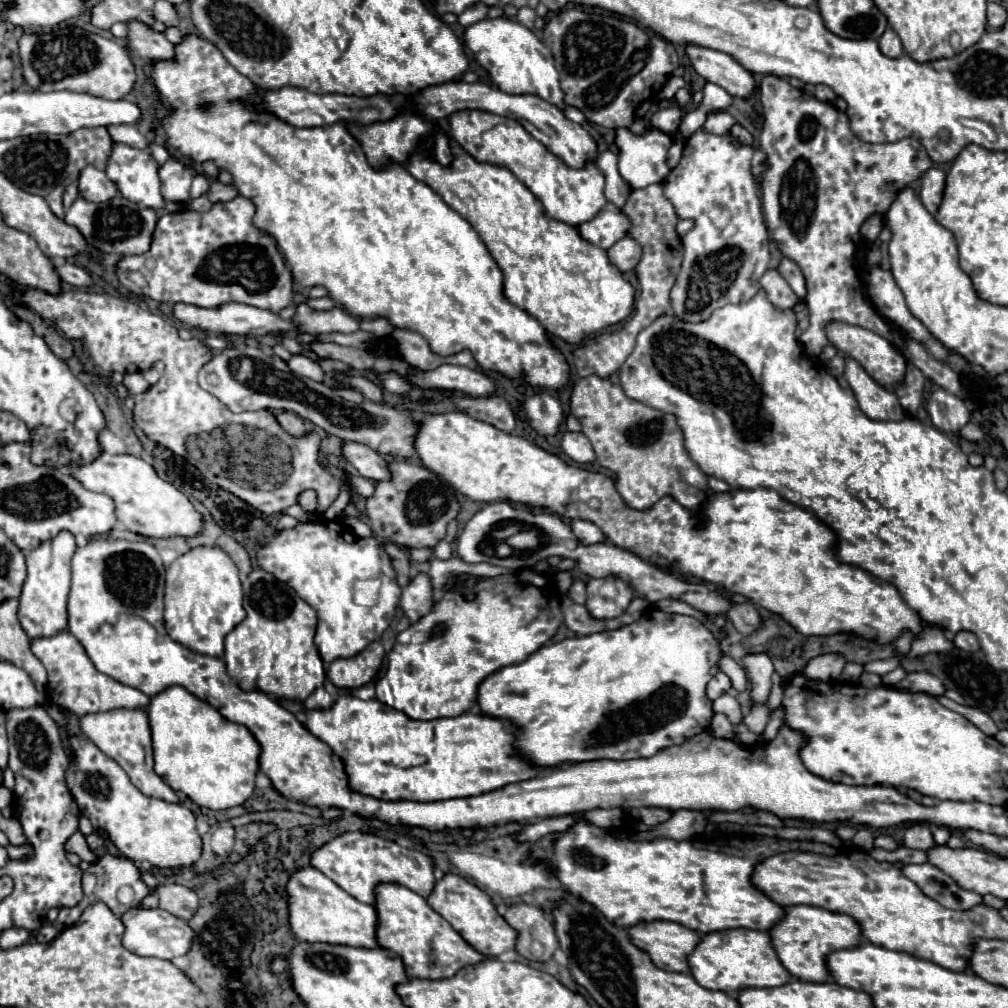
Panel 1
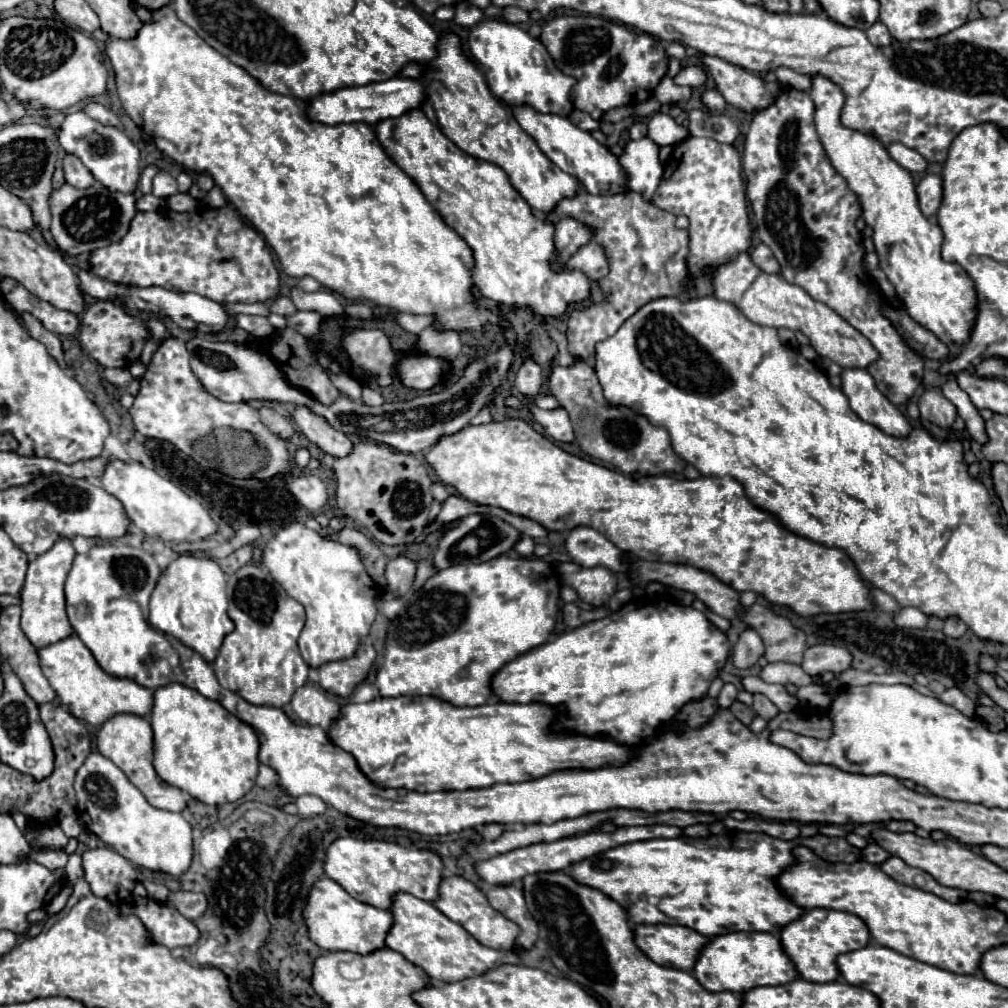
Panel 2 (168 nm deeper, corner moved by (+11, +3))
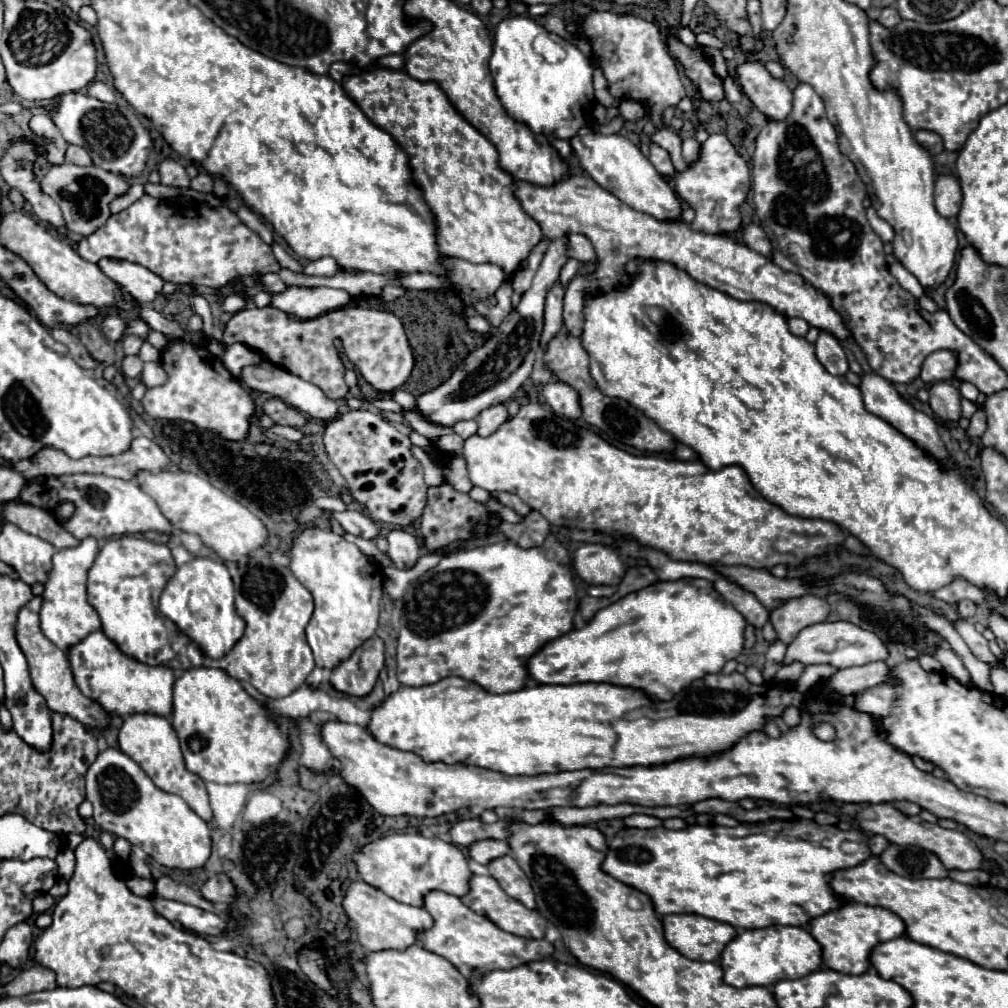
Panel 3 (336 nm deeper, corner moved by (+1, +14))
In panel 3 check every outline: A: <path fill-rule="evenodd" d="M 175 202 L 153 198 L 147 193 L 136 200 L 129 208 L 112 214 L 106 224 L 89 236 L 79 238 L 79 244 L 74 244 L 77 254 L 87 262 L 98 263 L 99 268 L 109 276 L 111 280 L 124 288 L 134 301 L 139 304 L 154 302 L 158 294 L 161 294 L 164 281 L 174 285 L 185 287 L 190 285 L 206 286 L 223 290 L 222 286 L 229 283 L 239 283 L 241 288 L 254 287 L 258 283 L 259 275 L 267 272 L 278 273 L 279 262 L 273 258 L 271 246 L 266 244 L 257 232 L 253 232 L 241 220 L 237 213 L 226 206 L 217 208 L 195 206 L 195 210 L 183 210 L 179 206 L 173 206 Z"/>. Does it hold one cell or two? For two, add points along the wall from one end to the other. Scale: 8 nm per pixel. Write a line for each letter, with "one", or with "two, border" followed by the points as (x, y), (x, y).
A: two, border (98, 263), (103, 257), (135, 261), (150, 269), (164, 280)

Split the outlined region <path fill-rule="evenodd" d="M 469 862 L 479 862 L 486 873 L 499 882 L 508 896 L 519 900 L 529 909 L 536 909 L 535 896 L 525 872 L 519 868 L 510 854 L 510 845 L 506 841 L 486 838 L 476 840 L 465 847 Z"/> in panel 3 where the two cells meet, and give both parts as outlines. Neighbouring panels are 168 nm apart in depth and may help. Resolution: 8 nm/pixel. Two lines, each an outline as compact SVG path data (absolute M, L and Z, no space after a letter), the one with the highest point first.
M486 838L486 840L476 840L473 844L465 847L469 862L479 862L481 867L490 864L494 858L500 858L510 854L510 845L506 841Z
M511 854L494 858L484 866L486 873L499 882L508 896L519 900L529 909L536 909L535 896L525 872L519 868Z

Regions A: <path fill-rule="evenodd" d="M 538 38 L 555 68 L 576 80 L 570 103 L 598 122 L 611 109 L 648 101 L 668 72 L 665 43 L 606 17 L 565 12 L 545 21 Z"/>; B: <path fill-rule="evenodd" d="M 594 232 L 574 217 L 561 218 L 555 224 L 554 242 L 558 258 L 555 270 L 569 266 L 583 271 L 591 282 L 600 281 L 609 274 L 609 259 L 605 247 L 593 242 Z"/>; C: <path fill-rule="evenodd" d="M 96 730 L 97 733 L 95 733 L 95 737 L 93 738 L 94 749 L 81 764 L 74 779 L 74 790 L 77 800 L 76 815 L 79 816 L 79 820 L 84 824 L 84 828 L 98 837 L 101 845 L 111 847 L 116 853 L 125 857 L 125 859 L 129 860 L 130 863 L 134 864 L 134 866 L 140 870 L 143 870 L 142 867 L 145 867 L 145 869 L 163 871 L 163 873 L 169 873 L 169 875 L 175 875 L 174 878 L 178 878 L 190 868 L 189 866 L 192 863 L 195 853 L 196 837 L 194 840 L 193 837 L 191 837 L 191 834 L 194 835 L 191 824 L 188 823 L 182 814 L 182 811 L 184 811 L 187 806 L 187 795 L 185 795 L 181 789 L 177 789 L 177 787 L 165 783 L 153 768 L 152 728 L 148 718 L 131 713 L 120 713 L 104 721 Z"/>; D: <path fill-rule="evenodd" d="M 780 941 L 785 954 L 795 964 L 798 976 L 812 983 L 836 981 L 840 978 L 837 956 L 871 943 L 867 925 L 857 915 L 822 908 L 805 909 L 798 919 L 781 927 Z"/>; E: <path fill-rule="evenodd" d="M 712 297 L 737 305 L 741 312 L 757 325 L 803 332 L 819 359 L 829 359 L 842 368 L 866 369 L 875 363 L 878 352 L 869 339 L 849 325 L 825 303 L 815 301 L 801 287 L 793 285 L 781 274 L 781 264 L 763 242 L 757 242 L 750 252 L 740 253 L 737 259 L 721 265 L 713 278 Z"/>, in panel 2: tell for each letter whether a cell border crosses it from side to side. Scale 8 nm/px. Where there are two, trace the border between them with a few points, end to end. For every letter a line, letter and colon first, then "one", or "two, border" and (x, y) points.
A: one
B: two, border (592, 241), (590, 240), (581, 246), (566, 261), (566, 265)
C: two, border (94, 748), (106, 756), (150, 804), (157, 808), (181, 812)
D: one
E: two, border (749, 252), (749, 257), (762, 270), (767, 273), (780, 274)

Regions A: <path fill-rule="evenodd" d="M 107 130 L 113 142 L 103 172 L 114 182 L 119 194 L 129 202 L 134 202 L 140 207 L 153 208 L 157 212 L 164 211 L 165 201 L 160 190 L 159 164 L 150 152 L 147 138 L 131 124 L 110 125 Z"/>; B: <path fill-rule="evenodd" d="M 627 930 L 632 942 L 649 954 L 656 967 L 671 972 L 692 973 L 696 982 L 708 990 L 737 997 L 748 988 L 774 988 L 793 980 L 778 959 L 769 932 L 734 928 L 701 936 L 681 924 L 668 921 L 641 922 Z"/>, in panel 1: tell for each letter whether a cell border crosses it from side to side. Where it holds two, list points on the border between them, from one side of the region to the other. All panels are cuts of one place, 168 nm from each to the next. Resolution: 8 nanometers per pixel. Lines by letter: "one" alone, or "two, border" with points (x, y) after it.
A: two, border (113, 141), (121, 141), (134, 147), (148, 149)
B: two, border (702, 936), (687, 956), (690, 972)

